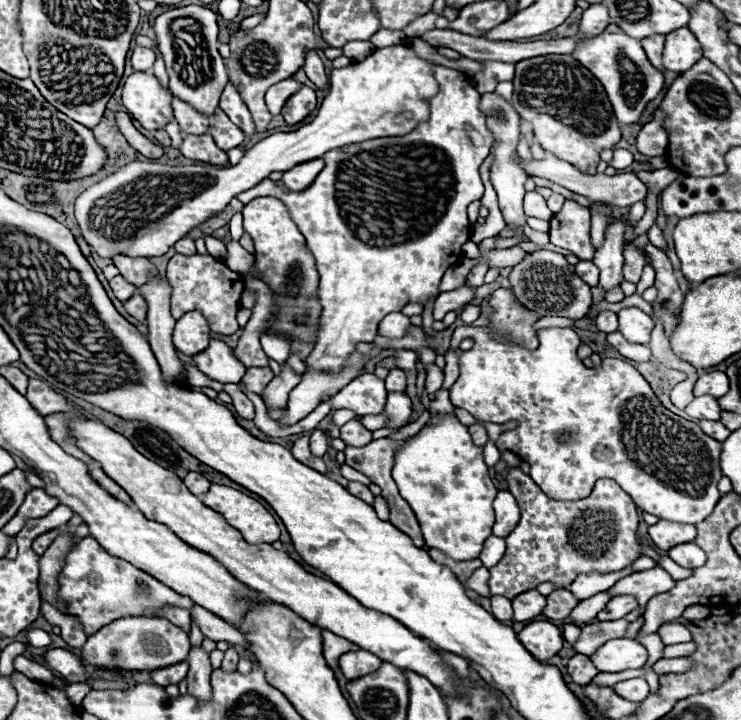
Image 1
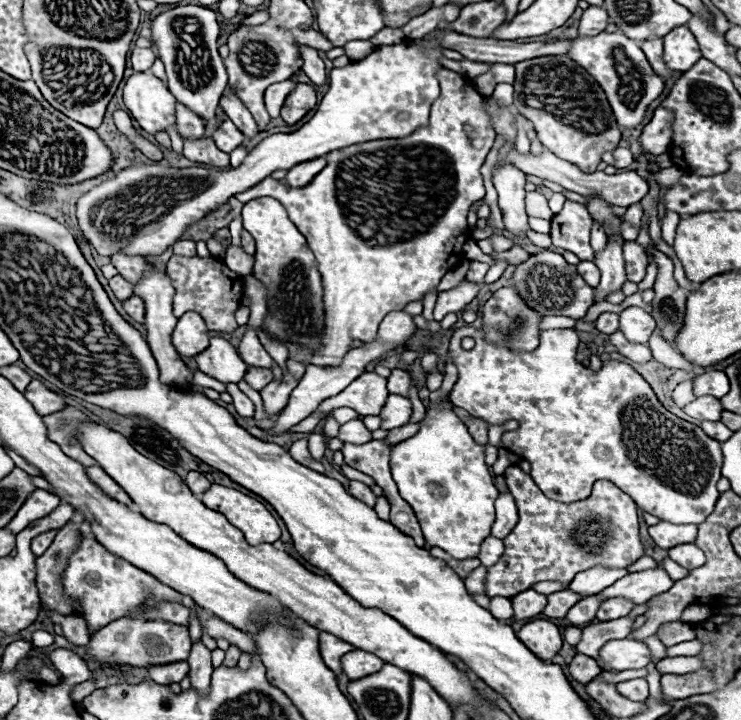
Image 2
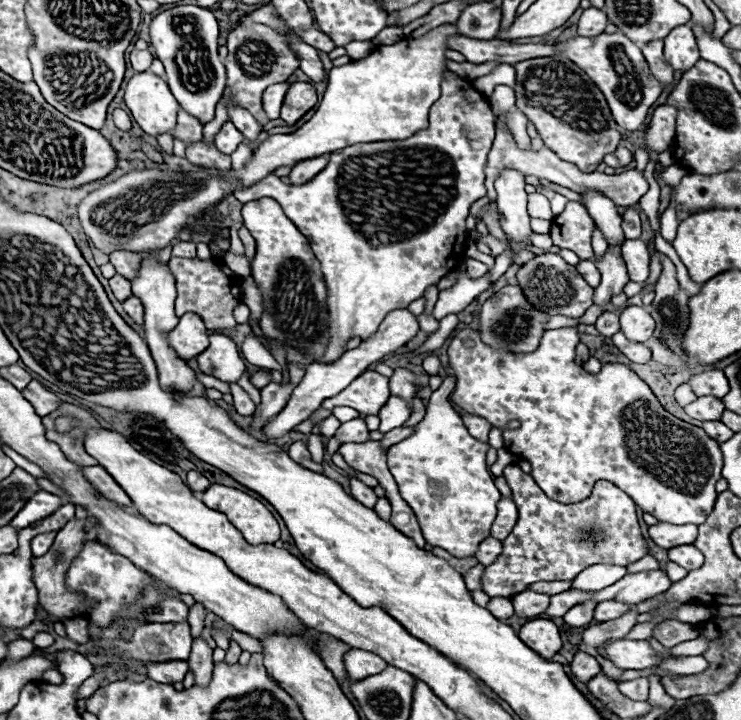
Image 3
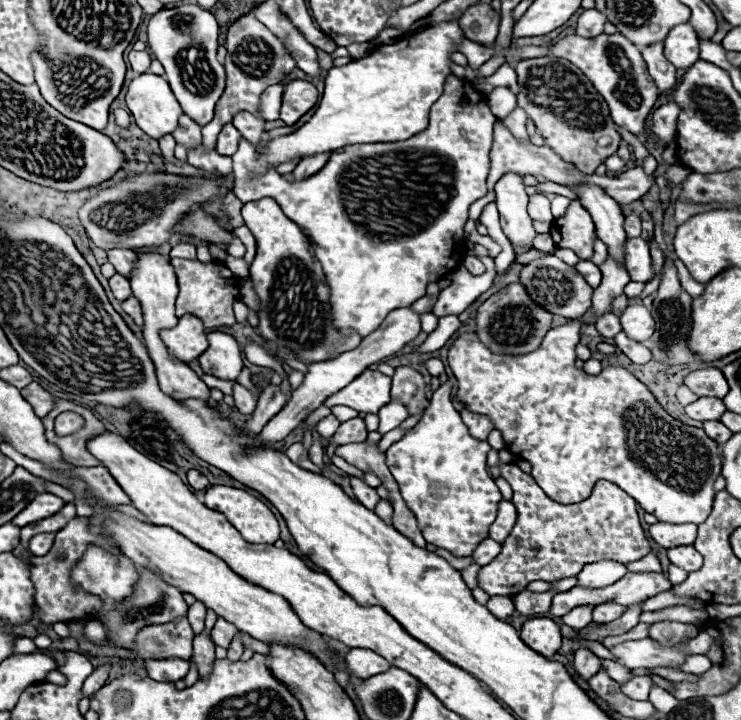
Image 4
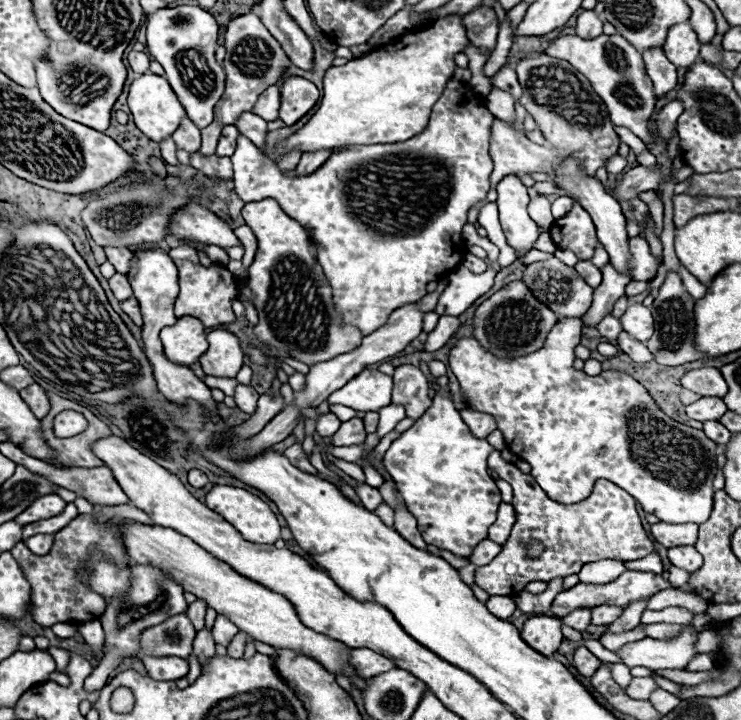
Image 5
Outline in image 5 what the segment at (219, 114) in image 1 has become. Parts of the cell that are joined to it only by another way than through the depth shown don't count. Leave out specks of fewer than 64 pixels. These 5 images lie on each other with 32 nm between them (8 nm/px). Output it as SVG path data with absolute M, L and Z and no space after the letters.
M224 126L222 130L222 136L218 140L218 148L216 148L216 154L218 156L232 156L234 154L234 148L236 148L236 128L234 126Z

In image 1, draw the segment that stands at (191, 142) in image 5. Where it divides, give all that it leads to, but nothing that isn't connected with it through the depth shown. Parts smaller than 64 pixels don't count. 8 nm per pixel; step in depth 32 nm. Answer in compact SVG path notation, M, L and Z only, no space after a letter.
M174 98L172 106L174 106L174 116L180 124L182 134L206 134L208 132L208 124L210 124L208 116L196 112L192 106L188 106L186 102L178 98Z

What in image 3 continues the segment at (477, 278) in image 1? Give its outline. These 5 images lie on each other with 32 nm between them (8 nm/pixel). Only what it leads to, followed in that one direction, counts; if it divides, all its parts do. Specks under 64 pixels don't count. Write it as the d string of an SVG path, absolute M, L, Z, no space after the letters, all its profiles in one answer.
M466 258L466 270L468 270L470 278L480 278L480 276L484 276L488 272L488 268L482 262L474 260L474 258Z

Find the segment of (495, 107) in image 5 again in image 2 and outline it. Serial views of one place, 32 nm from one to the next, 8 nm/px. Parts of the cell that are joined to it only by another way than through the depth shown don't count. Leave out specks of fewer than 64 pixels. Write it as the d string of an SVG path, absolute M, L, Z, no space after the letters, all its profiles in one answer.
M498 84L492 98L496 98L496 102L502 102L502 106L512 106L514 102L514 88L510 84Z

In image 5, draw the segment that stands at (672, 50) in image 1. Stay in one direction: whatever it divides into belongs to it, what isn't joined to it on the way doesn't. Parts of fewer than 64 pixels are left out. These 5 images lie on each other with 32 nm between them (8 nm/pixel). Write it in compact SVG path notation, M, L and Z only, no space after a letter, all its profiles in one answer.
M688 22L674 24L668 30L668 38L662 50L674 66L688 68L700 58L700 44L696 40L696 32Z

